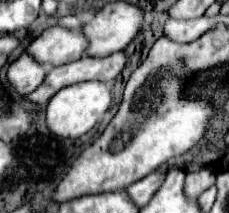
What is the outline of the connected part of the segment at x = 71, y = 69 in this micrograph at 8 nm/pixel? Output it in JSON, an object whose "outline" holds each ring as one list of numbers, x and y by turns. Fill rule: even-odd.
{"outline":[[112,53,106,57,90,57,84,55,78,61,72,63,64,63,60,67,52,67,44,79,44,83,28,95,30,101,38,103,38,105,46,105,60,89,74,85,74,83,82,83,82,81,114,81,124,67,128,65,128,57,126,53]]}

